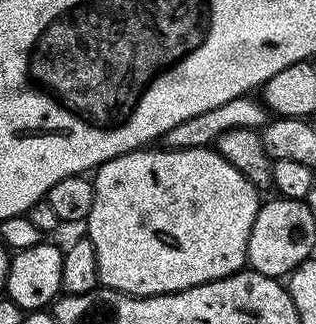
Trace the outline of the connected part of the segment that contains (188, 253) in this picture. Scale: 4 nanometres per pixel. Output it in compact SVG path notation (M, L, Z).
M209 146L150 150L154 149L129 151L93 172L92 213L84 230L96 249L99 284L126 295L167 295L243 270L248 237L260 206L259 188Z

